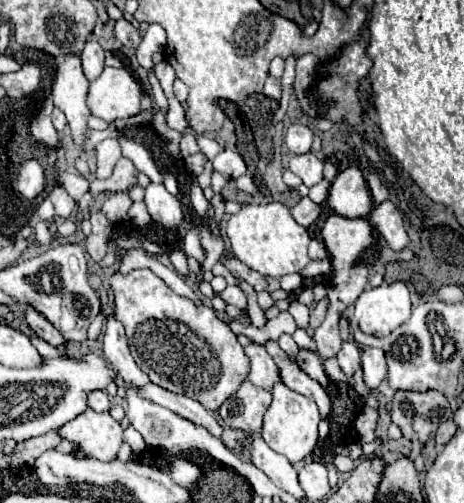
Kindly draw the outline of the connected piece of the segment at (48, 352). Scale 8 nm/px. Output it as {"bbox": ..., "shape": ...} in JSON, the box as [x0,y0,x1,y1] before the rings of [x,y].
{"bbox":[32,338,68,358],"shape":[[[32,338],[32,342],[34,342],[34,346],[38,348],[38,352],[44,356],[44,358],[68,358],[62,350],[56,350],[56,348],[52,348],[50,344],[46,344],[44,340],[40,340],[40,338]]]}

